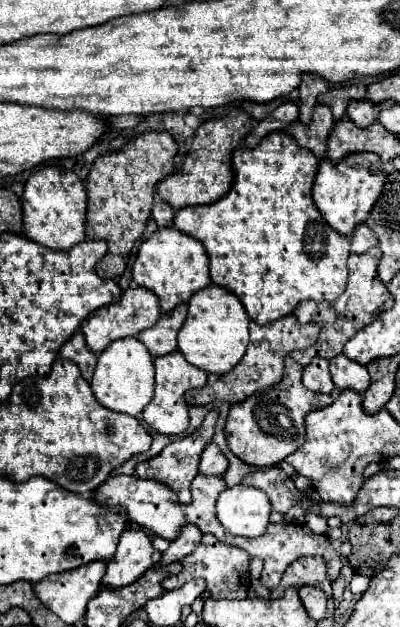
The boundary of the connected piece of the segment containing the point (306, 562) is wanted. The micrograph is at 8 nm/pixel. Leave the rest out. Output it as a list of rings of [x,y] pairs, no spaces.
[[[300,557],[296,559],[292,565],[288,565],[288,569],[282,575],[280,585],[272,591],[270,599],[282,597],[284,591],[292,585],[302,587],[302,585],[314,585],[320,587],[328,597],[332,595],[332,585],[330,585],[330,577],[328,577],[328,565],[322,557]]]

